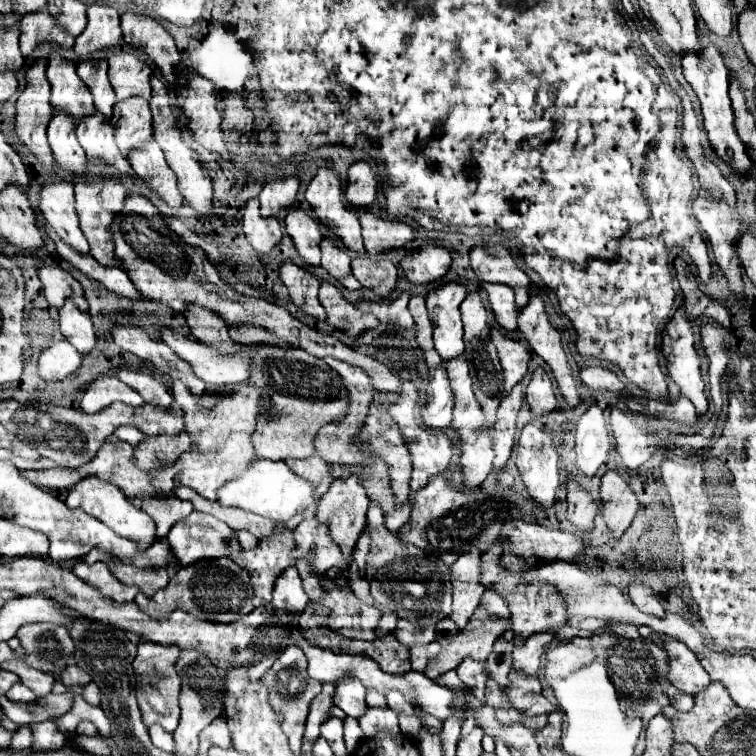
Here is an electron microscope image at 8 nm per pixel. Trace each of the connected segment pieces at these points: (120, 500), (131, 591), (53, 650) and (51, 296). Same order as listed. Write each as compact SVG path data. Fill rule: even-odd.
M94 475L88 477L88 479L82 479L78 485L74 485L68 491L66 505L70 509L82 509L84 513L88 513L92 517L98 517L104 525L108 525L120 537L126 537L126 539L136 541L140 549L146 549L148 545L152 545L152 541L156 541L156 527L154 527L152 517L148 517L144 511L136 509L128 501L128 497L116 485L112 485L108 481L102 481L102 479L94 477Z
M78 561L72 569L80 579L84 579L86 583L98 587L104 595L126 603L126 601L134 601L136 593L140 591L136 585L124 585L120 581L116 581L116 577L112 577L108 565L104 561L98 561L94 565L88 565L86 561Z
M28 623L18 629L18 639L26 651L26 663L48 673L60 673L66 657L74 653L74 643L62 625Z
M36 259L38 261L38 277L44 285L44 295L50 305L62 307L64 299L74 299L74 303L88 311L88 303L82 295L82 285L70 275L70 271L58 267L52 259Z

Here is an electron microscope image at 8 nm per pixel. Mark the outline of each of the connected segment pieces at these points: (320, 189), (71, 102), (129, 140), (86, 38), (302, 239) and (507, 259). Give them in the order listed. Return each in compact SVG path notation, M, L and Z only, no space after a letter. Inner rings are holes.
M320 167L316 171L306 189L306 201L312 205L316 219L332 225L346 247L358 253L364 251L358 211L352 205L346 205L344 185L332 169Z
M56 51L48 57L48 69L46 69L48 81L52 85L52 97L50 103L54 107L60 107L68 111L74 119L80 119L88 113L92 113L92 93L80 81L76 75L76 67L72 61L60 57Z
M128 97L114 105L112 121L116 125L116 143L122 155L136 147L144 147L152 139L152 113L144 97Z
M108 5L88 7L88 25L80 37L76 37L74 51L78 57L88 57L96 49L114 47L122 43L120 15Z
M288 213L284 219L284 227L302 259L310 265L320 265L322 223L314 217L308 217L308 213Z
M486 245L474 247L470 251L472 271L480 281L488 283L504 283L516 291L516 305L522 309L528 303L528 275L518 269L512 253L502 245Z

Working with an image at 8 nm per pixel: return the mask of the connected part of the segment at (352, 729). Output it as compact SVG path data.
M346 717L346 719L344 719L344 743L346 743L348 753L352 753L354 747L356 747L362 739L364 739L364 733L362 733L358 721L352 719L352 717Z

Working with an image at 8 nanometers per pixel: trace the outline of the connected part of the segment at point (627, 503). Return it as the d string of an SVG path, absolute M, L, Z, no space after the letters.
M606 471L602 475L600 499L604 521L608 523L614 539L620 539L640 507L636 493L630 489L624 475L618 471Z

